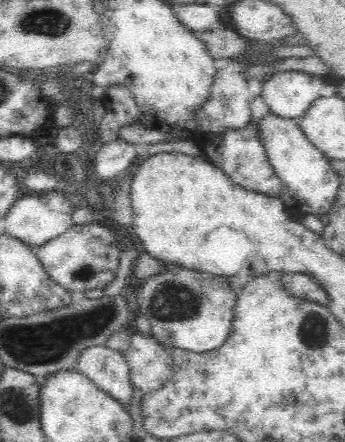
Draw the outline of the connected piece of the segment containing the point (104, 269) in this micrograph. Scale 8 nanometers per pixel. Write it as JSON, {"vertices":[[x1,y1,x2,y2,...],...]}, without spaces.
{"vertices":[[93,223,74,225,35,251,49,277,71,293,71,296,80,297,85,291,103,290,113,281,119,265,121,246,121,241,107,227]]}

